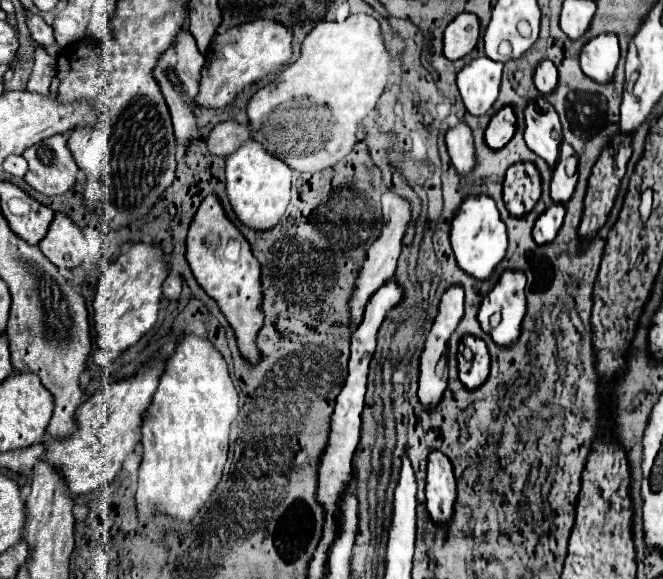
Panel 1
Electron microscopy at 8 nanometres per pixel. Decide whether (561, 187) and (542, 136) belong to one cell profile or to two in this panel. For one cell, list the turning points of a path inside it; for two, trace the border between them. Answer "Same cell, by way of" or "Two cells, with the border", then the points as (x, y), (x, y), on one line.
Two cells, with the border (551, 169), (554, 168), (555, 163), (558, 162), (559, 149), (563, 141)

